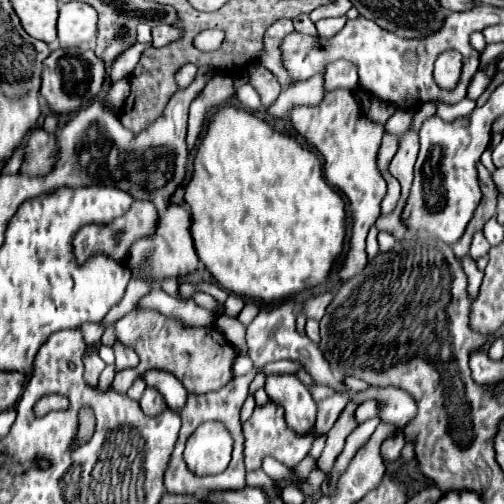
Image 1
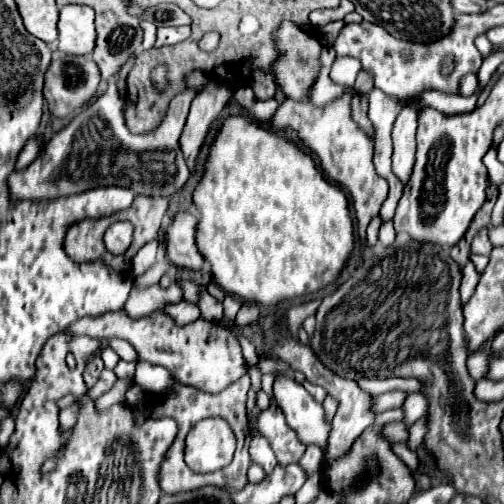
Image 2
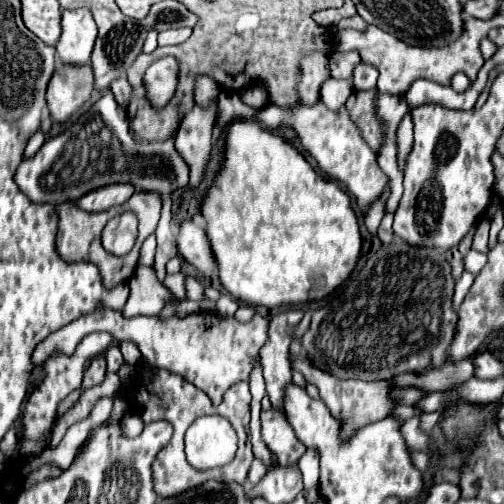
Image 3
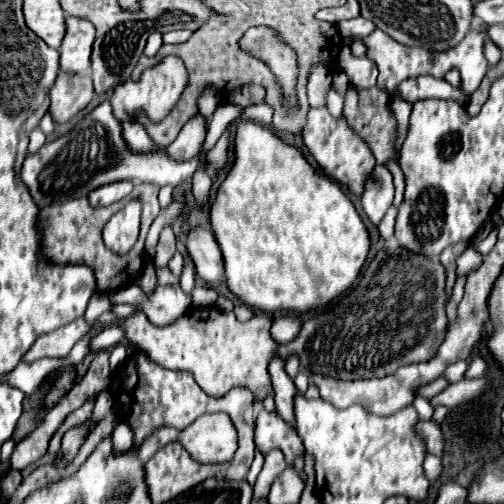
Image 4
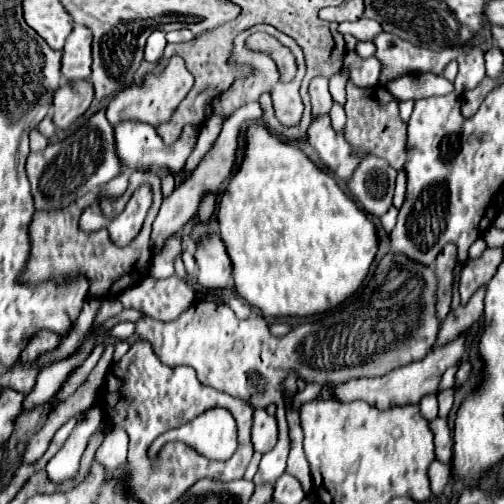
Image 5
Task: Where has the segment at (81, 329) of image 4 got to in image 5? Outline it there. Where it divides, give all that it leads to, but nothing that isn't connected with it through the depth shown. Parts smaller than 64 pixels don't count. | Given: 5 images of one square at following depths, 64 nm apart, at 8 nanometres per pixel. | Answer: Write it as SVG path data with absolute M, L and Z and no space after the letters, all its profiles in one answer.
M48 330L38 332L38 334L26 344L26 348L22 350L20 360L22 360L22 362L34 362L40 354L54 350L54 348L60 344L60 338L62 338L62 334L56 334L56 332L48 332Z

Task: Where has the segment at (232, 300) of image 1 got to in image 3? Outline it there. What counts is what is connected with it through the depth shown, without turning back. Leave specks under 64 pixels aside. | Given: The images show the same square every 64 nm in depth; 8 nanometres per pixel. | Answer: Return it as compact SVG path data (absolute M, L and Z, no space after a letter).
M224 292L224 294L218 298L216 306L218 306L218 314L222 314L222 316L232 316L232 314L236 312L236 308L238 308L238 302L236 302L228 292Z

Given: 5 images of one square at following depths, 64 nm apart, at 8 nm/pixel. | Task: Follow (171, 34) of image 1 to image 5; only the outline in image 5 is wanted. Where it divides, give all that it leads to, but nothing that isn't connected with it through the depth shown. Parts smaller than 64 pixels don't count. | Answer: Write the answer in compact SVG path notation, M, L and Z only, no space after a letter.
M186 28L184 30L174 30L166 34L168 43L186 42L186 40L192 40L192 38L194 38L194 34L190 30L186 30Z

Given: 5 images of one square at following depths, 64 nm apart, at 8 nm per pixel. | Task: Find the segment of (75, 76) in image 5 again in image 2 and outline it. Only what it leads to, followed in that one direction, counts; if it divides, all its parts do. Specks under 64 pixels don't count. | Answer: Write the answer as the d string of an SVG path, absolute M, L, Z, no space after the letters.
M68 4L60 10L58 50L68 56L90 54L96 40L94 12L90 6Z

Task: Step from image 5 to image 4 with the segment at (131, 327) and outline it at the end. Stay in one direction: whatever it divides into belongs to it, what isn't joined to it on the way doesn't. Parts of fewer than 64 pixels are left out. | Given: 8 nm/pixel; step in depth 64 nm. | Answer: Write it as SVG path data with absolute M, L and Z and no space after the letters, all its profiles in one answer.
M112 326L112 328L106 328L100 336L96 336L96 338L91 340L91 351L109 349L114 344L124 342L124 340L126 340L126 332L122 328Z

